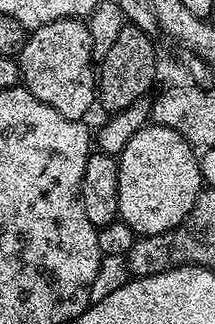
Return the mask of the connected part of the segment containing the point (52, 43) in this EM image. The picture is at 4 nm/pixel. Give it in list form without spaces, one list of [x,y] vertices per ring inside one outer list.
[[[70,16],[54,20],[34,29],[27,37],[25,50],[17,57],[23,75],[22,87],[28,88],[45,106],[53,106],[57,114],[65,114],[70,120],[83,120],[86,112],[97,104],[97,68],[91,58],[91,35],[82,19]]]

